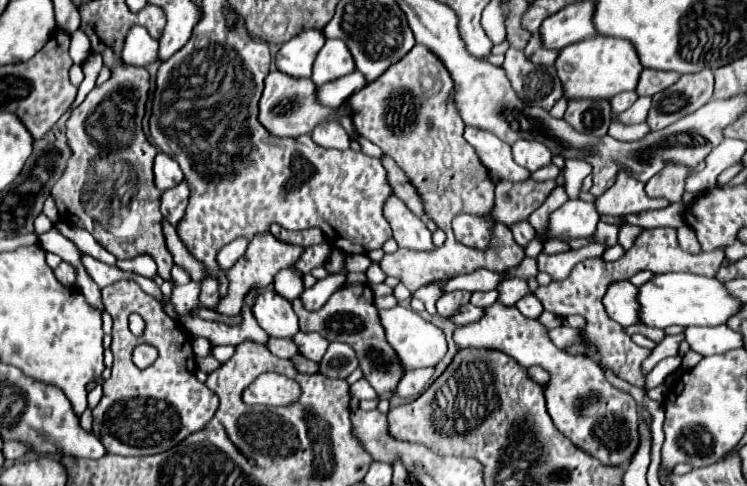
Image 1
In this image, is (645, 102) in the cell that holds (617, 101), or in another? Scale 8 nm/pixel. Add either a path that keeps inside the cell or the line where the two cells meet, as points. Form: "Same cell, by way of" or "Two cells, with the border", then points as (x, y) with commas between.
Two cells, with the border (614, 118), (617, 115), (620, 115), (621, 113), (628, 111), (629, 107), (632, 107), (633, 103), (637, 101), (638, 96)

